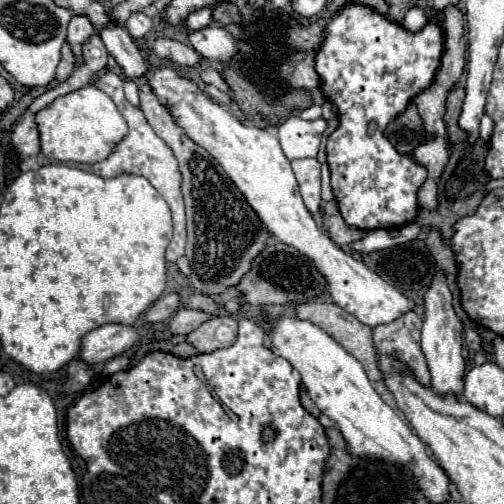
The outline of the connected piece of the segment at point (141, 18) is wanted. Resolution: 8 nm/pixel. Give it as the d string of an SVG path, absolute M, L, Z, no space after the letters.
M134 12L128 20L126 20L126 28L134 38L142 38L152 30L152 20L140 12Z

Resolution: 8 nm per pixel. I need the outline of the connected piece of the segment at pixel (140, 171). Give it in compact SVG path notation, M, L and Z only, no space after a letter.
M106 72L106 74L98 76L94 86L104 90L116 102L116 106L122 112L122 116L126 118L130 130L128 130L128 136L116 146L116 152L110 158L106 158L104 162L94 164L92 172L102 176L102 178L114 178L114 176L120 176L120 174L144 176L158 190L158 194L168 202L170 212L172 212L172 222L174 222L174 236L172 236L170 246L166 250L166 260L176 262L180 256L184 256L184 246L186 246L186 218L184 218L184 198L182 198L182 192L180 192L178 162L176 162L174 154L170 152L170 148L154 134L150 124L146 122L144 114L140 112L140 108L134 108L134 106L128 104L128 100L124 98L124 92L122 92L122 78L116 72Z

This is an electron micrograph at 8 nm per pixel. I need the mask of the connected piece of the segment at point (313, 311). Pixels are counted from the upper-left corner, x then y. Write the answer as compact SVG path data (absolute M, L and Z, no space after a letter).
M306 302L306 304L296 306L296 316L302 318L302 320L310 320L316 326L320 326L324 332L328 332L344 350L348 350L364 366L364 370L366 370L366 374L368 374L368 378L372 382L384 378L384 374L382 374L382 370L378 366L378 352L376 352L374 342L372 342L372 330L368 326L364 326L362 322L358 322L348 312L344 312L340 306L326 304L326 302Z

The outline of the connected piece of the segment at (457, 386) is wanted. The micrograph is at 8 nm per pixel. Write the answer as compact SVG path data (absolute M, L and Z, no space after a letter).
M436 272L424 296L424 326L422 326L422 340L420 340L432 376L432 390L436 394L460 396L464 390L466 362L462 358L462 330L464 330L462 322L456 318L452 308L452 294L446 286L446 278Z

